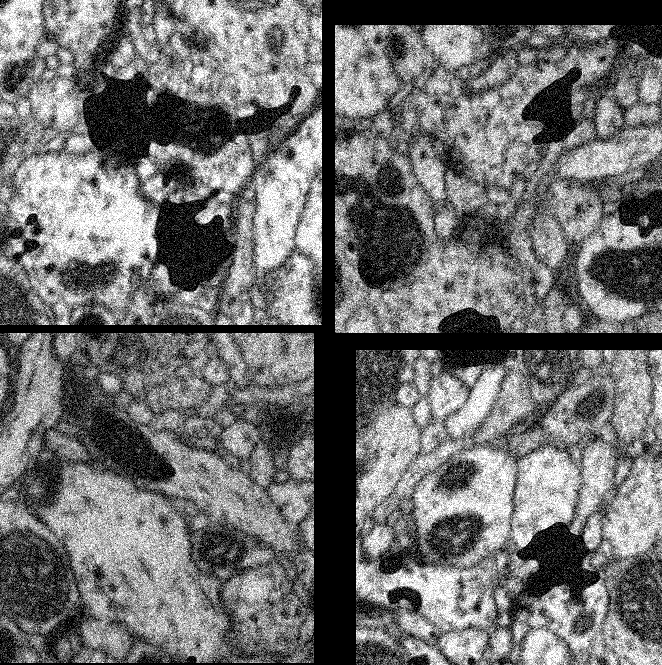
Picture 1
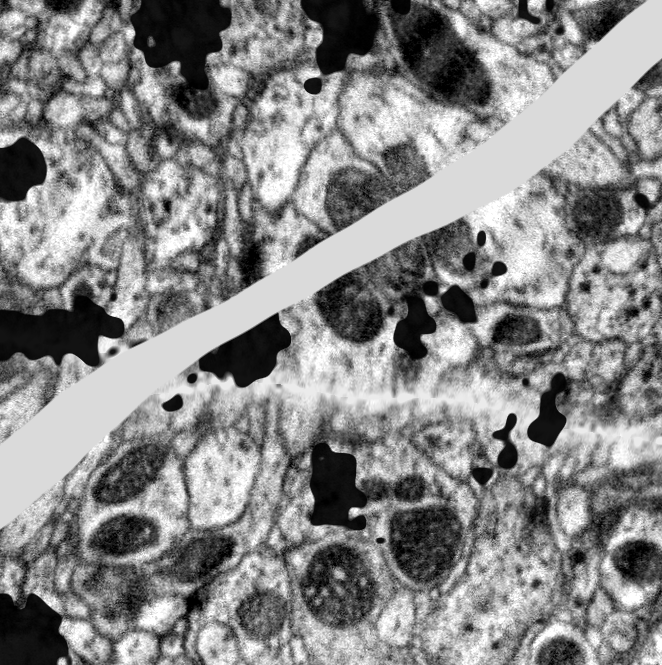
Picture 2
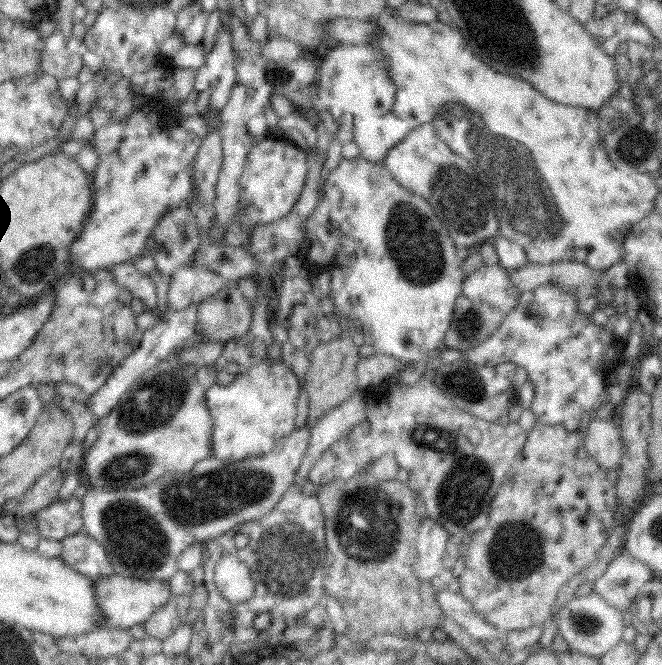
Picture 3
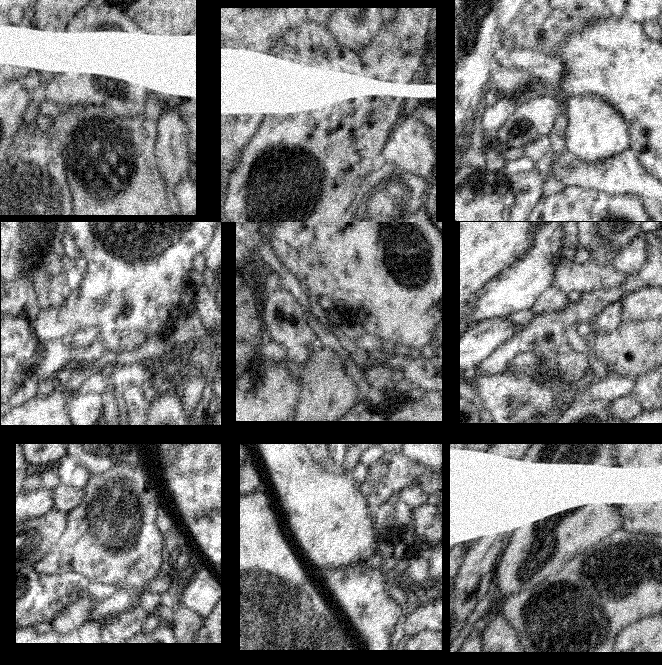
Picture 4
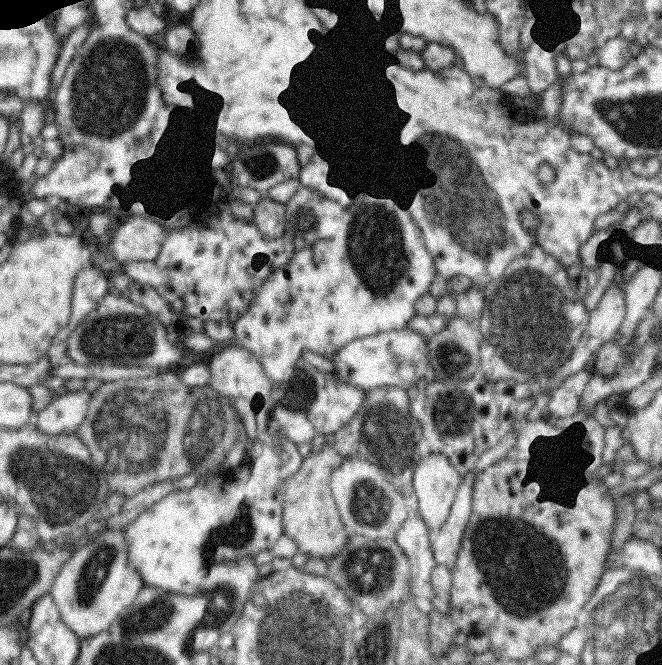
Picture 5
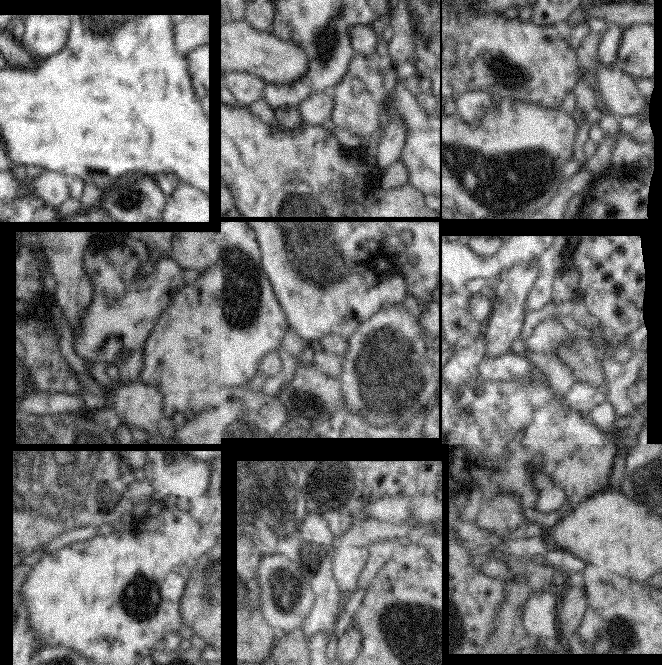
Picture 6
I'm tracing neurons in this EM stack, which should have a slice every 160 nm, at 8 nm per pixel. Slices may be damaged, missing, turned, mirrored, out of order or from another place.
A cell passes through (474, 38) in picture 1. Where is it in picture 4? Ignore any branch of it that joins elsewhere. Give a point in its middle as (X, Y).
(33, 502)

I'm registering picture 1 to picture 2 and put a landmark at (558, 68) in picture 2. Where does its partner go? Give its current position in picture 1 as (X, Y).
(230, 446)

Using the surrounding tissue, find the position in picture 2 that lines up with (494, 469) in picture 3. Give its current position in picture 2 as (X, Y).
(458, 515)

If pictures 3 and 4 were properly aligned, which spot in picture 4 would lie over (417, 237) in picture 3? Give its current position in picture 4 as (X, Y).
(411, 258)

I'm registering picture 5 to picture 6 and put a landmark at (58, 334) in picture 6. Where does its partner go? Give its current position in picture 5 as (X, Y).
(170, 297)

